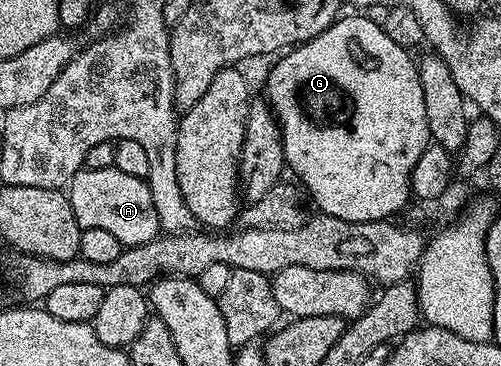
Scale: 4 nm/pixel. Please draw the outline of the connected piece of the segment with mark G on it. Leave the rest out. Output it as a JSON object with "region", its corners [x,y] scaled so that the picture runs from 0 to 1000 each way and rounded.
{"region":[[[689,46],[667,57],[653,85],[645,85],[629,107],[611,112],[607,123],[579,131],[567,148],[569,167],[585,178],[553,178],[537,199],[529,232],[537,240],[533,284],[545,301],[553,339],[561,347],[561,377],[565,380],[565,413],[569,415],[571,454],[609,503],[613,525],[625,536],[625,549],[635,560],[639,579],[653,593],[675,593],[695,604],[766,604],[782,596],[782,582],[792,582],[814,549],[820,549],[820,519],[816,492],[828,445],[836,445],[836,423],[856,393],[856,350],[852,347],[852,292],[844,292],[844,238],[836,227],[834,169],[822,167],[818,137],[796,128],[780,96],[768,90],[758,66],[752,68],[737,46]]]}

